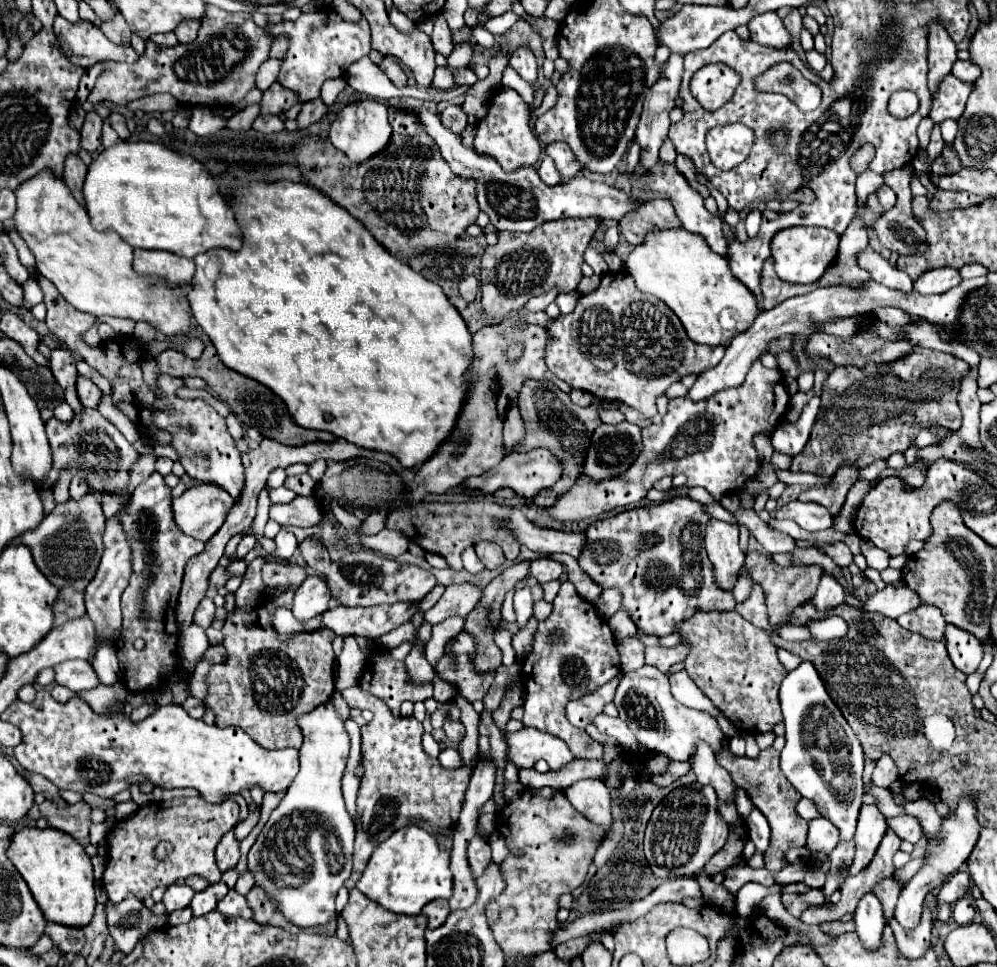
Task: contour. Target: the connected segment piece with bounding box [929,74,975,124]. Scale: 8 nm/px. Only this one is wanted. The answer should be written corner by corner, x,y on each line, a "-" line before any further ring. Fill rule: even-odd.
949,74
945,78
945,82
941,82
937,96
933,96
933,106
931,106
929,118
937,124
941,124
943,120
949,120
949,118
959,120
973,88
975,88
973,84
965,84

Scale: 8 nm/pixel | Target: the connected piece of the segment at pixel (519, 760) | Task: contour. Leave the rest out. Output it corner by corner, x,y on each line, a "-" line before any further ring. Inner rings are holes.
537,728
507,734
507,742
511,744
509,756
519,768
533,768
537,760
545,760
551,770
559,770
575,758
561,738

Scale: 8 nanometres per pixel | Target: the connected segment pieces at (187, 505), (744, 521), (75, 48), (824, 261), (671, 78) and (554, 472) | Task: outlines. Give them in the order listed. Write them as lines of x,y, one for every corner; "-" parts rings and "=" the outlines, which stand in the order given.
209,484
187,488
179,498
171,500
177,528
201,542
207,542
221,528
231,506
233,498
223,488
=
727,495
720,500
720,504
727,509
737,520
739,526
747,526
749,532
757,538
757,542
771,554
777,552
793,552
795,550
795,540
789,538
783,532
771,530
757,514
755,510
745,510
738,506
740,503
738,495
=
57,16
53,28
63,54
81,68
91,68
93,64
105,60
121,60
133,64
139,58
131,46
113,44
95,24
83,20
69,24
=
787,228
773,238
771,256
775,260
775,272
783,282
789,284
813,284
825,270
837,260
839,236
833,230
825,228
=
671,54
669,60
663,64
663,74
661,80
649,90
649,96
645,98
645,106
643,106
643,114
639,120
639,126
635,130
635,142
641,148
641,160
639,160
639,172
649,172
657,160
659,160
659,148
663,144
663,140
667,138
667,130
669,130
669,110
675,106
675,98
679,96
679,82
681,82
681,72
683,72
683,56
681,54
=
535,448
533,452
527,452
527,454
509,454
507,458
503,458
495,468
487,470
485,474
465,480
463,488
481,490
485,494
493,494
499,488
511,488
517,492
517,496
533,498
537,494
537,490
553,486
559,478
561,478
561,462
549,450

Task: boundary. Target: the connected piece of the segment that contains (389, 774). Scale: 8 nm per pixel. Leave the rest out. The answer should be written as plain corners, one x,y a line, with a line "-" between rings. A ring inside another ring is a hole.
359,684
341,692
343,699
350,708
361,707
371,710
373,720
361,728
363,736
363,778
357,796
357,838
355,838
355,854
353,854
353,876
345,882
351,890
361,878
371,852
377,844
387,840
395,830
417,824
423,828
451,828
459,818
459,810
463,804
465,788
469,784
471,768
469,760
477,754
477,712
473,706
461,696
455,694
455,704
461,710
461,722
465,726
463,736
463,762
465,766
459,770
441,768
439,760
429,758
421,746
423,726
413,716
411,718
395,718
387,704
377,696
364,693
-
413,818
423,818
421,822
413,822

